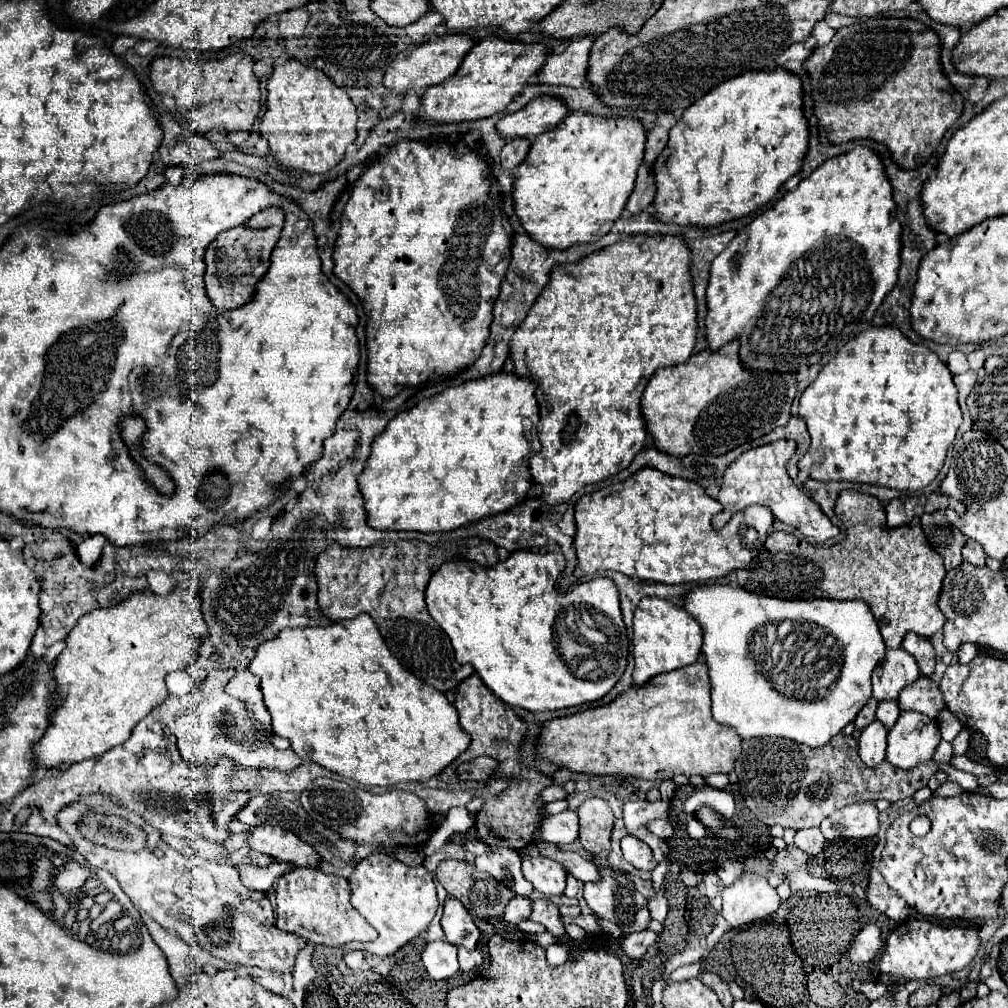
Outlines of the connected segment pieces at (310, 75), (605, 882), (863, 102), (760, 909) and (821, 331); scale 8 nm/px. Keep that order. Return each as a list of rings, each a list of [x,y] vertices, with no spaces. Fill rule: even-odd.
[[[296,58],[274,66],[272,76],[268,78],[266,106],[268,110],[260,122],[260,132],[268,140],[272,154],[284,168],[300,170],[308,174],[324,174],[344,158],[346,146],[352,144],[356,138],[356,120],[358,120],[356,106],[348,98],[346,90],[336,86],[322,70],[304,66]]]
[[[600,866],[602,872],[600,880],[596,882],[586,882],[584,884],[584,900],[588,902],[590,910],[604,920],[618,922],[618,926],[624,930],[624,934],[632,934],[638,930],[644,930],[650,922],[650,912],[648,912],[648,900],[638,894],[634,882],[622,872],[622,870],[612,870],[610,866]]]
[[[876,18],[840,28],[830,44],[818,46],[804,64],[812,74],[812,98],[822,136],[832,144],[872,138],[888,146],[898,166],[924,166],[964,108],[962,94],[956,92],[940,68],[940,48],[938,34],[916,18]]]
[[[744,872],[732,886],[724,888],[722,900],[722,916],[734,928],[764,920],[780,906],[776,888],[764,876],[750,872]]]
[[[856,146],[854,150],[834,156],[818,166],[808,178],[804,178],[798,188],[786,192],[780,202],[758,214],[746,230],[742,230],[728,248],[714,258],[710,268],[710,284],[706,292],[708,302],[708,316],[706,316],[706,338],[710,342],[710,350],[722,348],[726,342],[738,338],[740,340],[740,356],[748,368],[758,370],[778,370],[778,372],[798,372],[802,366],[810,366],[820,362],[822,358],[832,358],[858,330],[860,324],[870,322],[878,306],[882,304],[884,296],[894,288],[898,280],[900,268],[900,250],[902,250],[902,226],[894,214],[894,188],[886,174],[884,162],[880,154],[868,146]]]

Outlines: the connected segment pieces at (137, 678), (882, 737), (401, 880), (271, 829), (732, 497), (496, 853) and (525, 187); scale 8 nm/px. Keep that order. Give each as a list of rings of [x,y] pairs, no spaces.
[[[176,588],[166,596],[152,594],[150,590],[134,590],[116,606],[96,608],[84,614],[66,636],[66,648],[56,658],[54,676],[58,682],[58,706],[46,734],[34,746],[36,766],[58,768],[62,764],[98,756],[122,744],[130,736],[132,728],[166,700],[168,690],[164,676],[174,670],[188,668],[198,656],[198,648],[206,636],[208,626],[202,616],[202,596],[196,588]]]
[[[878,720],[862,730],[858,740],[858,754],[868,768],[878,768],[886,758],[886,734],[888,730]]]
[[[370,854],[368,858],[360,860],[348,882],[352,888],[352,906],[368,920],[370,926],[378,930],[378,938],[372,944],[349,943],[344,947],[344,953],[365,950],[376,956],[390,956],[408,940],[424,932],[438,910],[434,876],[424,866],[410,868],[386,854]]]
[[[260,824],[250,830],[250,848],[272,856],[278,862],[290,862],[294,866],[318,866],[318,856],[310,844],[302,842],[292,832],[278,826]]]
[[[778,440],[772,444],[752,448],[752,450],[744,452],[736,462],[732,462],[724,472],[720,494],[718,494],[718,502],[722,504],[723,510],[718,516],[714,516],[712,526],[716,530],[720,530],[734,512],[740,512],[740,508],[746,508],[752,504],[762,504],[762,506],[768,506],[778,520],[796,528],[806,538],[814,538],[814,542],[818,542],[818,544],[836,536],[838,528],[824,516],[820,506],[810,496],[806,496],[788,476],[786,462],[792,458],[794,452],[796,452],[794,440]]]
[[[490,846],[482,856],[476,856],[474,864],[500,884],[506,884],[506,888],[510,888],[514,894],[524,898],[532,894],[532,884],[520,872],[520,854],[516,850]]]
[[[570,112],[556,128],[534,138],[526,160],[516,168],[514,200],[516,214],[526,232],[546,248],[570,248],[574,244],[596,242],[596,232],[606,234],[622,216],[634,190],[636,172],[644,160],[648,130],[636,118],[598,118],[586,112]]]

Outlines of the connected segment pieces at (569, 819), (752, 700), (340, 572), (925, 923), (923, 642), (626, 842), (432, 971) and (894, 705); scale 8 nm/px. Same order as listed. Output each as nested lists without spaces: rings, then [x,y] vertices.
[[[564,810],[540,822],[538,832],[534,834],[534,844],[550,842],[556,846],[564,846],[572,844],[576,838],[578,838],[578,816],[572,810]]]
[[[714,584],[714,586],[694,586],[682,600],[682,608],[698,620],[702,632],[704,632],[704,642],[702,642],[702,654],[708,666],[708,676],[710,676],[710,688],[712,688],[712,718],[722,724],[730,726],[736,730],[736,734],[742,740],[748,738],[762,738],[762,736],[778,736],[778,738],[790,738],[794,742],[818,748],[824,746],[832,736],[836,736],[846,724],[850,724],[860,708],[868,702],[872,696],[872,672],[884,660],[886,656],[886,644],[880,638],[880,630],[876,626],[876,620],[864,600],[828,600],[828,598],[814,598],[814,600],[778,600],[778,598],[768,598],[768,596],[758,596],[752,592],[746,592],[738,586],[728,586],[728,584]]]
[[[464,538],[464,540],[454,540],[454,542],[438,542],[438,544],[426,544],[422,540],[410,542],[410,540],[400,540],[396,544],[374,544],[368,548],[342,548],[340,544],[332,542],[316,560],[314,566],[314,574],[316,574],[316,582],[318,582],[318,606],[322,608],[322,612],[338,622],[344,618],[352,618],[358,616],[362,612],[370,614],[372,620],[376,622],[382,638],[386,640],[386,646],[390,648],[390,652],[398,658],[398,662],[410,670],[414,676],[418,676],[422,682],[434,686],[440,692],[448,692],[454,690],[462,680],[466,680],[468,676],[474,674],[474,668],[470,664],[458,664],[454,658],[454,650],[452,644],[448,640],[448,636],[444,634],[444,630],[438,626],[438,622],[428,614],[426,602],[424,602],[424,590],[426,584],[432,576],[432,572],[446,560],[454,558],[454,556],[466,556],[486,568],[494,566],[498,562],[498,554],[496,554],[496,546],[486,540],[486,538]]]
[[[906,920],[890,934],[880,960],[880,972],[894,982],[928,980],[952,974],[972,964],[978,946],[978,930],[970,926],[940,926],[930,920]]]
[[[906,634],[902,640],[902,648],[910,654],[916,656],[920,672],[924,676],[930,676],[934,672],[934,664],[936,664],[936,656],[934,656],[934,648],[930,644],[928,638],[918,636],[918,634]]]
[[[634,836],[622,838],[622,852],[624,852],[624,858],[632,866],[636,866],[638,870],[652,870],[656,866],[656,860],[654,860],[650,846]]]
[[[446,940],[428,942],[426,950],[422,952],[422,962],[430,980],[448,980],[458,972],[456,952],[458,948]]]
[[[886,700],[886,702],[880,702],[878,704],[878,710],[876,710],[876,718],[886,726],[886,728],[892,728],[896,724],[900,716],[900,710],[898,710],[898,702],[896,700]]]

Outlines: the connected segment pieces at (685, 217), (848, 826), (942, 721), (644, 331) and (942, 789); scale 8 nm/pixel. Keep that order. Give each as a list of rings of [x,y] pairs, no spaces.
[[[774,68],[734,76],[712,88],[702,96],[702,100],[696,100],[670,130],[668,146],[654,162],[658,188],[654,216],[662,222],[684,226],[718,226],[722,222],[742,218],[770,202],[780,186],[802,168],[806,158],[810,134],[802,98],[804,90],[800,76],[786,68]]]
[[[856,802],[830,814],[820,830],[826,840],[872,838],[878,832],[878,810],[872,802]]]
[[[942,708],[942,710],[940,710],[936,722],[938,722],[940,734],[942,734],[942,738],[944,738],[946,742],[952,742],[952,740],[956,738],[956,734],[962,730],[960,720],[958,720],[958,718],[948,710],[948,708]]]
[[[630,234],[624,240],[610,244],[598,252],[592,252],[584,256],[582,260],[574,264],[558,264],[550,272],[550,282],[544,288],[544,292],[538,296],[534,306],[530,308],[526,320],[520,324],[518,332],[510,340],[510,358],[514,360],[514,372],[520,376],[526,376],[536,382],[536,398],[540,404],[540,422],[538,422],[538,438],[542,442],[542,452],[530,460],[530,472],[534,482],[542,484],[542,498],[550,500],[550,504],[566,502],[574,492],[584,488],[586,484],[600,482],[620,470],[624,470],[632,458],[644,448],[646,442],[646,420],[642,418],[642,394],[646,390],[646,384],[654,376],[658,368],[682,364],[690,358],[696,334],[698,334],[698,308],[696,308],[696,296],[694,296],[694,284],[690,274],[690,248],[682,236],[670,236],[670,234]]]
[[[952,781],[942,784],[933,794],[939,797],[952,797],[961,794],[964,790]]]

